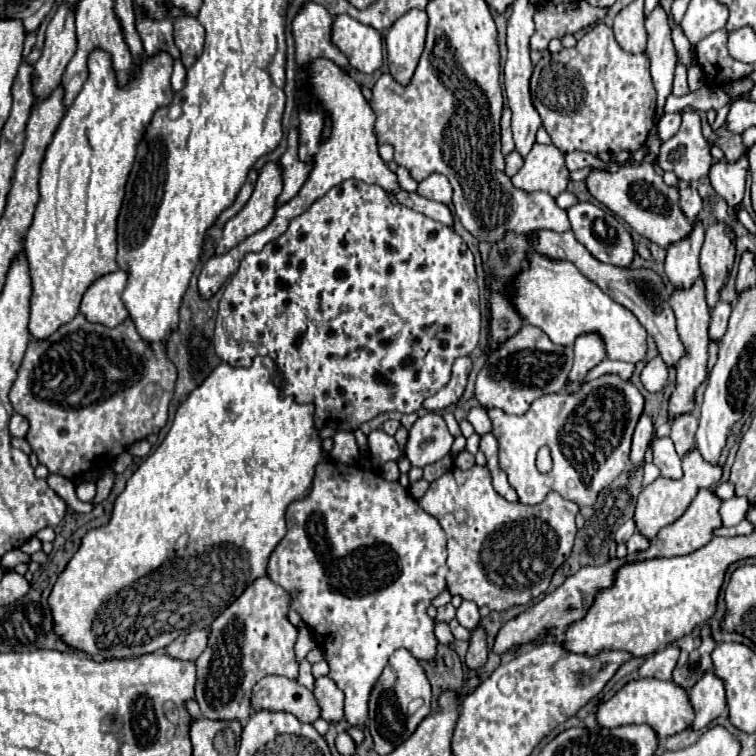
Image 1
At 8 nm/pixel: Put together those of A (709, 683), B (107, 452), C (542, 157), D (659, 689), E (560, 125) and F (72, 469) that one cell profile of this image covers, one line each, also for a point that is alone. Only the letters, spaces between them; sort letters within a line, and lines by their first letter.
A
B F
C
D
E

